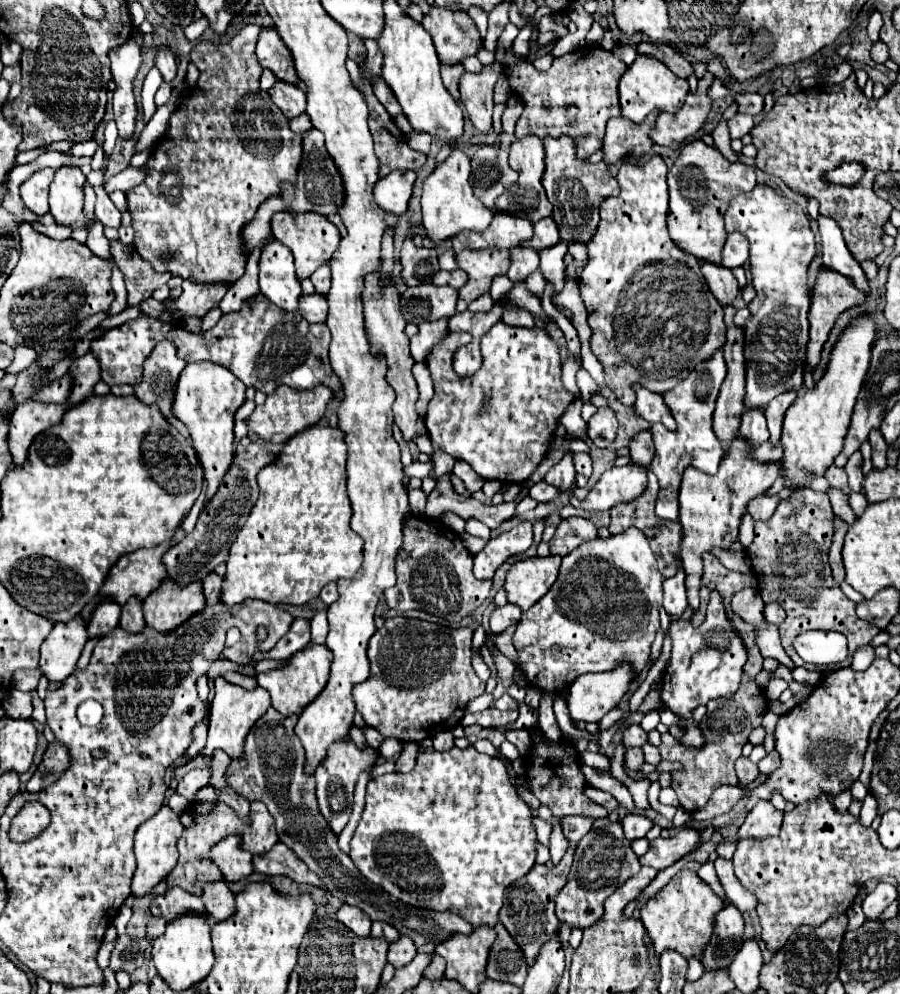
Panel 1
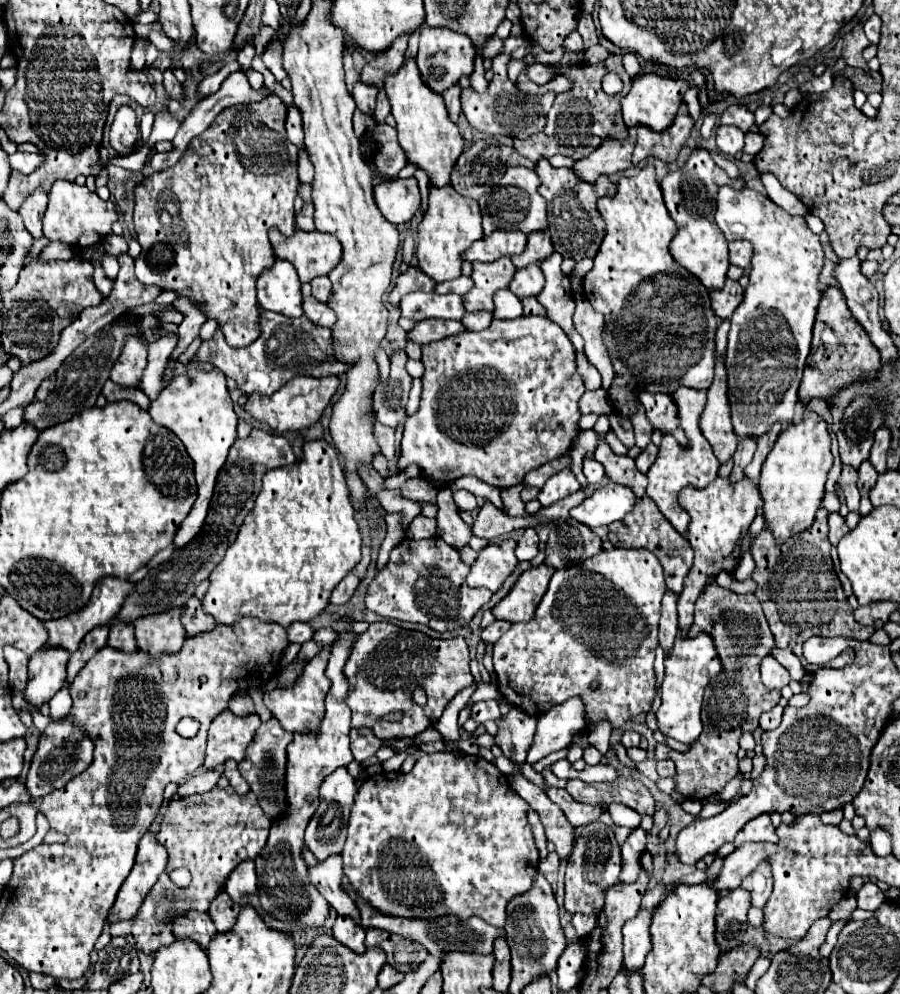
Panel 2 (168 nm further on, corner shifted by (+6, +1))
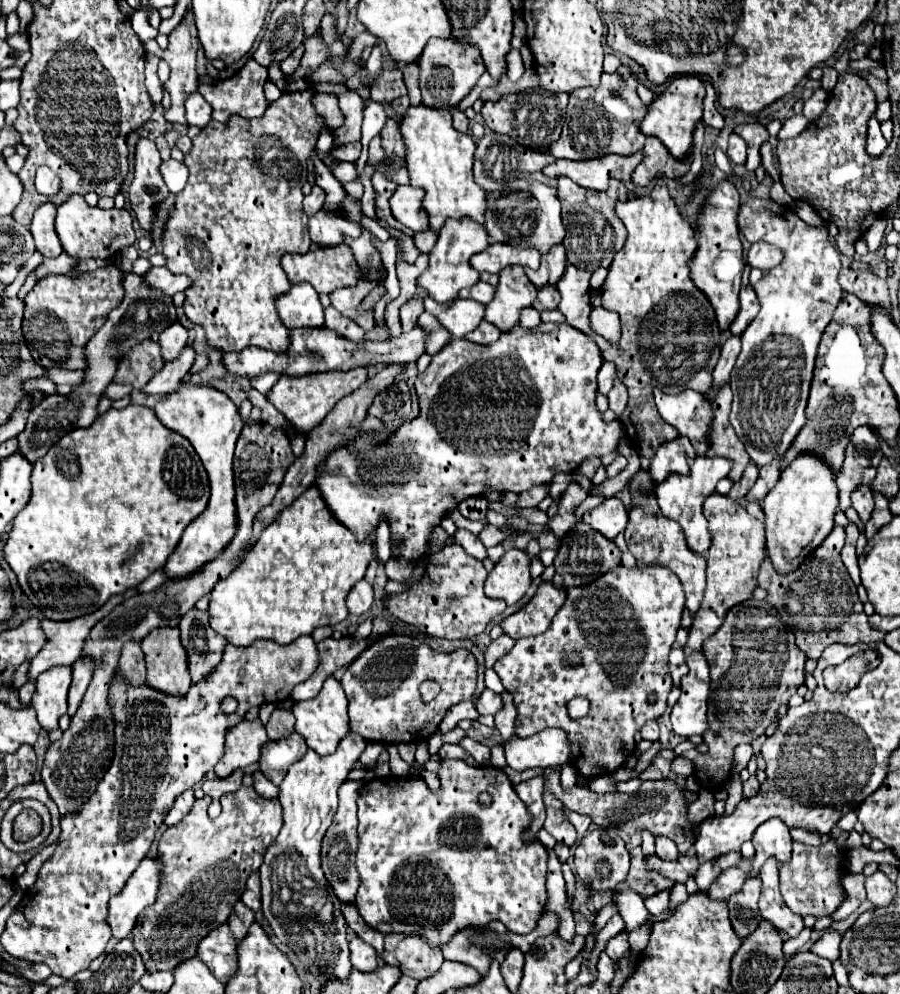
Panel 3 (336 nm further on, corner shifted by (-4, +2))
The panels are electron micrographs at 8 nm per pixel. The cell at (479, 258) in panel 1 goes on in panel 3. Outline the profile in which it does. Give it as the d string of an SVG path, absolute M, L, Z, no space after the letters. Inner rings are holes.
M503 268L503 272L499 272L495 300L485 310L485 320L497 326L501 332L509 332L519 324L521 310L529 308L535 298L537 288L527 280L523 268Z

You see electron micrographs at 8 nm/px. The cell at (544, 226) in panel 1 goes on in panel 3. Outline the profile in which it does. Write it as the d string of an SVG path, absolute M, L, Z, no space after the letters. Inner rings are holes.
M557 244L555 248L551 248L551 252L547 256L541 256L541 268L539 270L525 268L525 274L529 276L529 280L537 288L555 286L561 280L561 276L565 274L565 268L567 268L565 248L561 244Z

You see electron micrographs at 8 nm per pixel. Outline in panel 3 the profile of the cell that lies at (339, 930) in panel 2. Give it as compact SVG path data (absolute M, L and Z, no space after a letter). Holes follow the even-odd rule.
M355 936L349 942L349 948L351 948L351 964L355 970L373 972L379 966L379 958L377 958L375 950L369 944L365 944L359 936Z

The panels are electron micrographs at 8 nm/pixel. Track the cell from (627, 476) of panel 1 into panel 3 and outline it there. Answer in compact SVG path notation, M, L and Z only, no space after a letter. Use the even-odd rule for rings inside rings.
M607 498L601 506L583 514L583 522L595 532L613 540L627 526L627 510L619 498Z

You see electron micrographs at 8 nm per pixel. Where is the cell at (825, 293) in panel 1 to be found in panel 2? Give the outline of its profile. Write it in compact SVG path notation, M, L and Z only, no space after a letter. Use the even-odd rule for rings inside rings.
M837 287L823 291L823 297L817 307L811 353L805 363L803 381L799 387L799 397L807 403L813 397L831 399L835 391L855 379L869 379L879 369L879 349L865 337L865 329L853 317L851 309L845 303L845 295Z

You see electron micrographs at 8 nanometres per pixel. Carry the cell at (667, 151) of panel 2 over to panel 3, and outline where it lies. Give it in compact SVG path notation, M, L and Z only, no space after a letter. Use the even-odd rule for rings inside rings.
M649 136L643 148L643 162L637 166L631 180L637 186L647 186L653 178L661 178L661 176L681 178L689 172L689 166L691 166L691 156L679 162L667 152L667 148L659 140Z

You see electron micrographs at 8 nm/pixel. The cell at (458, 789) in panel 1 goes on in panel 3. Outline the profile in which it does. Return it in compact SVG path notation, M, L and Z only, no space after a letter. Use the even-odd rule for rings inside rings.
M441 760L439 764L439 782L441 788L437 792L429 790L425 780L421 776L387 776L387 778L375 778L371 782L365 782L363 788L359 790L359 798L357 798L357 816L359 816L359 850L357 850L357 870L361 876L361 886L357 892L357 910L361 914L361 918L365 920L367 926L371 926L373 930L381 932L381 934L421 934L431 946L441 946L447 942L447 938L451 938L455 932L467 928L467 926L475 926L475 928L483 928L493 920L499 920L507 926L507 930L515 932L515 934L529 934L535 930L539 918L545 912L545 904L547 904L547 890L545 890L545 876L547 876L547 850L543 844L539 842L531 842L525 844L523 832L531 820L531 814L527 810L527 806L519 800L513 784L509 782L509 778L505 776L503 770L499 768L485 768L485 766L469 766L463 760ZM481 792L489 792L493 796L493 804L491 806L481 806L479 804L479 794Z

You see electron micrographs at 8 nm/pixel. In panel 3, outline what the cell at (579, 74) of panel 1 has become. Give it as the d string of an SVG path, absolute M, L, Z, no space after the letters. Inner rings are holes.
M621 66L617 74L603 74L601 84L597 88L579 88L571 94L567 106L567 122L563 126L561 138L549 148L555 158L567 160L591 160L607 154L631 156L643 150L645 136L639 132L639 124L647 114L647 108L639 100L635 88L639 80L627 68ZM621 78L625 82L621 82ZM613 90L617 94L613 94ZM591 110L591 116L589 116Z

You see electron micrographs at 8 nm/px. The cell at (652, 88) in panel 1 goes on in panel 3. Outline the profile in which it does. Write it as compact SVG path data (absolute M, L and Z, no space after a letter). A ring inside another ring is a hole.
M679 76L671 80L667 92L657 96L649 106L647 116L643 118L643 124L641 124L641 132L645 136L659 138L673 158L685 160L693 146L695 126L703 116L703 98L705 98L705 84L697 76Z

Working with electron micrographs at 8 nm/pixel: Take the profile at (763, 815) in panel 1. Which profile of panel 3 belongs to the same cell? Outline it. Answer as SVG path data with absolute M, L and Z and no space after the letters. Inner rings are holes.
M771 818L763 822L755 834L753 834L753 846L755 846L755 862L749 873L749 878L757 876L761 866L767 858L775 858L779 864L785 864L791 860L791 844L793 838L789 834L789 828L779 820Z

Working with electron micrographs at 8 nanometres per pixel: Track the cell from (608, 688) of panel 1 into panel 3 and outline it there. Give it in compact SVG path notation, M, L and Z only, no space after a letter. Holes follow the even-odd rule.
M545 728L531 738L513 738L503 744L507 766L523 772L529 768L549 768L567 764L567 736L557 728Z

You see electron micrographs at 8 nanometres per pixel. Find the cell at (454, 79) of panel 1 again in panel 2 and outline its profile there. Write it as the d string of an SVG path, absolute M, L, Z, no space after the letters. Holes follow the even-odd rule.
M457 83L457 85L453 85L453 87L449 87L449 89L445 89L445 93L443 93L443 99L445 99L445 105L447 105L449 117L451 117L455 123L457 123L459 113L461 113L459 95L461 95L461 87L459 87L459 83Z

